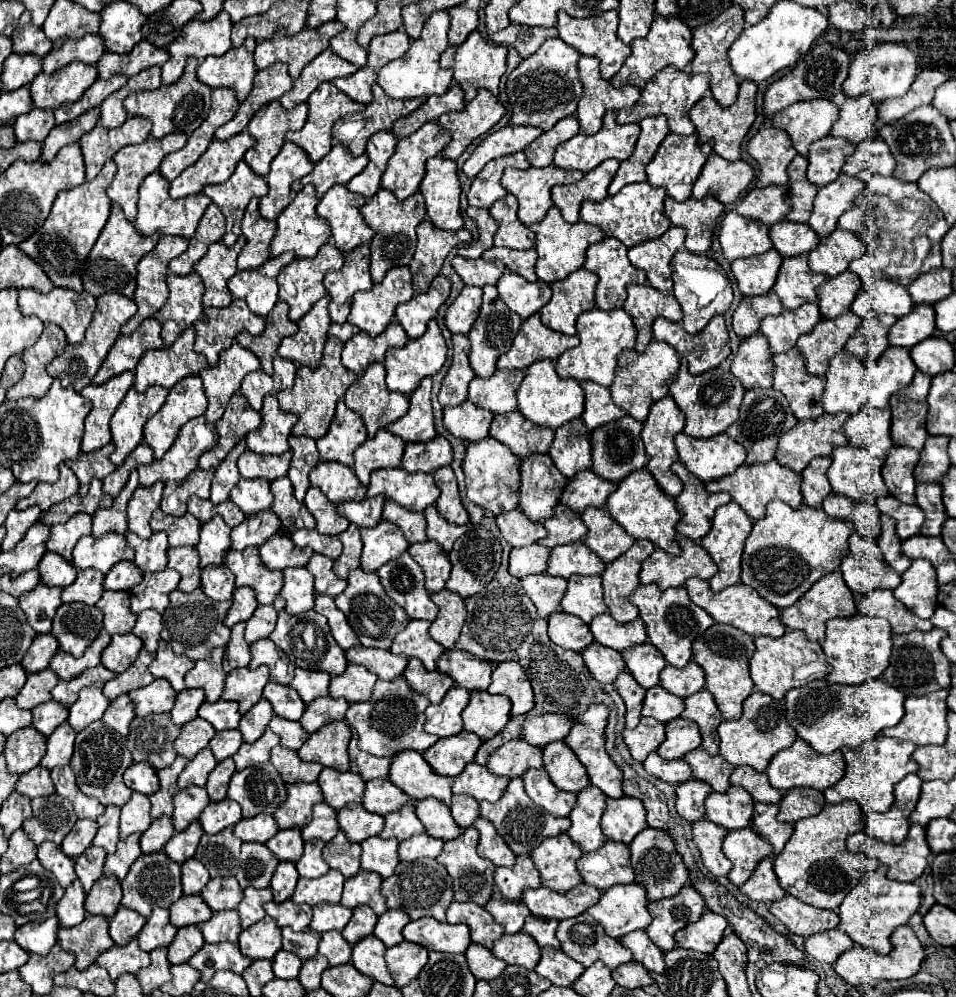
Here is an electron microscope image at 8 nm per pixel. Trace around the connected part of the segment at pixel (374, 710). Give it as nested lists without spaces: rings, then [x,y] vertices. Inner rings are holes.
[[[396,677],[394,681],[378,679],[366,703],[354,703],[348,707],[346,721],[358,733],[360,749],[366,753],[372,753],[376,757],[392,757],[404,749],[422,753],[438,741],[438,735],[424,731],[424,711],[428,705],[428,697],[412,691],[404,677]]]

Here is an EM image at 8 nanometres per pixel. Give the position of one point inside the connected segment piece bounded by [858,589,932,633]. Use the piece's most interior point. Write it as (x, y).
(882, 603)

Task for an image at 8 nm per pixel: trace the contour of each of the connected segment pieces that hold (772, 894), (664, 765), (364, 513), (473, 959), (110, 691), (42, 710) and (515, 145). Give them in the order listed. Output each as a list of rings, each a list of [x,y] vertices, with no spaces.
[[[766,857],[758,863],[756,871],[752,873],[752,877],[740,887],[740,891],[752,899],[752,901],[762,901],[766,905],[782,899],[786,893],[782,891],[782,887],[778,885],[778,879],[774,875],[772,869],[772,857]]]
[[[652,753],[650,757],[646,757],[644,761],[644,769],[666,781],[666,783],[672,783],[672,785],[680,785],[688,779],[692,779],[692,771],[690,771],[690,765],[684,761],[684,759],[676,759],[676,761],[666,761],[662,759],[658,753]]]
[[[366,497],[362,501],[344,501],[338,503],[336,509],[342,517],[346,517],[350,523],[356,523],[358,527],[374,527],[382,519],[382,507],[386,497]]]
[[[470,943],[470,947],[466,949],[466,959],[476,979],[484,979],[484,981],[496,979],[496,977],[482,977],[482,975],[502,975],[502,971],[506,969],[506,963],[502,959],[498,959],[490,949],[478,943]]]
[[[142,649],[140,655],[138,655],[138,659],[132,663],[132,667],[128,671],[116,675],[116,679],[110,679],[104,685],[104,695],[108,699],[116,699],[122,693],[130,693],[134,689],[150,685],[154,681],[154,677],[148,671],[148,665],[150,665],[152,659],[154,659],[154,653]]]
[[[48,701],[44,705],[34,707],[32,715],[32,727],[36,727],[44,737],[48,737],[58,725],[62,725],[68,719],[68,707],[62,707],[62,703]]]
[[[506,125],[494,133],[490,133],[470,155],[470,159],[464,163],[464,173],[474,179],[488,161],[504,155],[512,155],[518,151],[524,151],[526,145],[530,145],[538,135],[542,135],[540,127],[516,127],[516,125]]]

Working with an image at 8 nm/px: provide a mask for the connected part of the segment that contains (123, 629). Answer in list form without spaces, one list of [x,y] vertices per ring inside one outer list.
[[[104,591],[96,603],[104,611],[104,629],[110,635],[124,635],[134,629],[136,615],[130,611],[130,595],[124,591]]]

